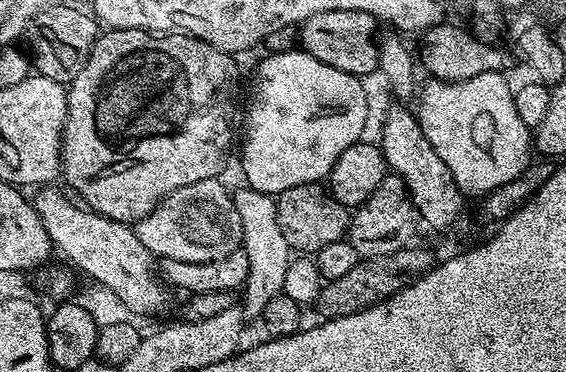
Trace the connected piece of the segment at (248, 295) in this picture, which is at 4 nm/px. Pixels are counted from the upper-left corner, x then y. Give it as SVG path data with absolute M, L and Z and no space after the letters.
M251 188L235 191L233 202L242 224L243 240L241 247L249 261L247 280L242 287L242 309L245 319L263 319L266 305L284 289L286 269L292 259L292 251L277 224L275 199Z

